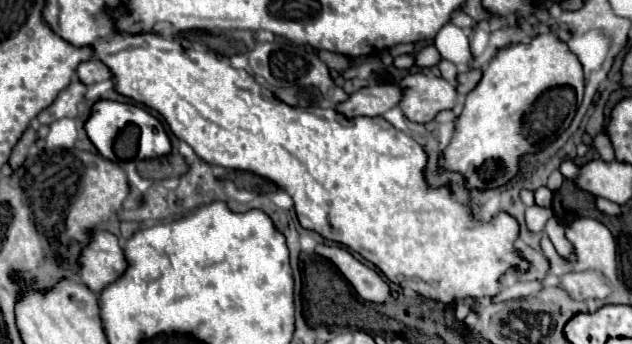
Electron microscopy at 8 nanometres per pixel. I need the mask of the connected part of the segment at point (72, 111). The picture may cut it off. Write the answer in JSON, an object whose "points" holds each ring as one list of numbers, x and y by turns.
{"points":[[72,79,70,85,58,93,56,101,38,115,38,121,42,125,50,125,52,121,62,117,76,117,78,103,84,99,84,93,86,93,86,85,82,85,78,79]]}

